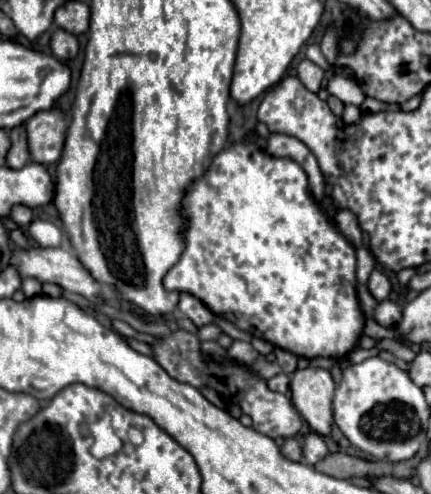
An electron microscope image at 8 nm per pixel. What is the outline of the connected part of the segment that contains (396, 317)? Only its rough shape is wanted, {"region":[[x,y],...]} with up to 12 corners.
{"region":[[380,301],[374,309],[378,325],[392,329],[400,323],[400,309],[392,301]]}

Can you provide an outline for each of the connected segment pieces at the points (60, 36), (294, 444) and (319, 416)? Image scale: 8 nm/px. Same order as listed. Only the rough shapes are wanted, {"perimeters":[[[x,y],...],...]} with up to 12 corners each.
{"perimeters":[[[64,29],[50,37],[58,59],[70,61],[78,53],[78,39]],[[286,439],[280,453],[290,461],[302,461],[298,439]],[[320,367],[298,369],[292,403],[316,433],[330,435],[334,381]]]}

